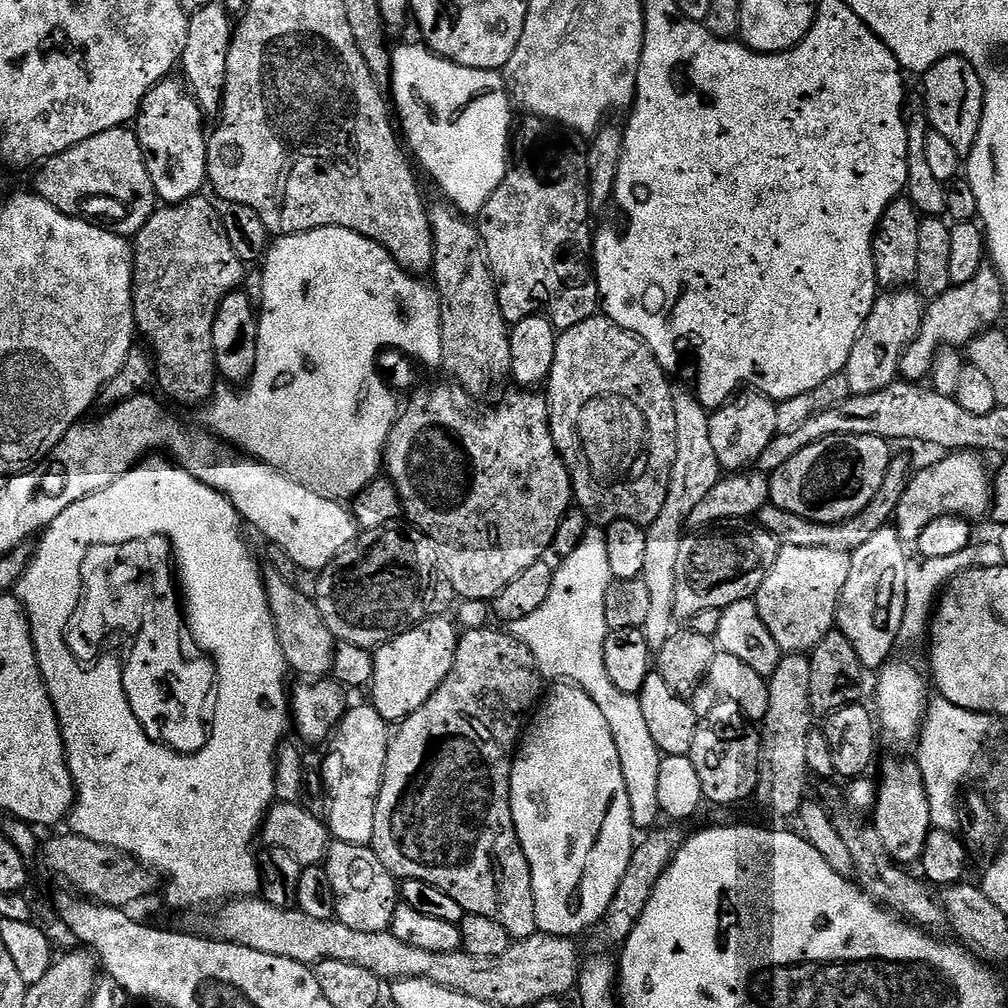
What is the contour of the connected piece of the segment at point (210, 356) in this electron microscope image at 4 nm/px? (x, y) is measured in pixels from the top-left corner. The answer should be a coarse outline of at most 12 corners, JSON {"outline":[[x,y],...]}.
{"outline":[[205,195],[133,237],[132,309],[156,384],[218,383],[218,306],[246,265]]}

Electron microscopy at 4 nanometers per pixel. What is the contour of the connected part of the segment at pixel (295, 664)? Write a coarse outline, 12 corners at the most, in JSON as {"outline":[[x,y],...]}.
{"outline":[[263,577],[285,665],[312,682],[331,673],[338,641],[315,599]]}

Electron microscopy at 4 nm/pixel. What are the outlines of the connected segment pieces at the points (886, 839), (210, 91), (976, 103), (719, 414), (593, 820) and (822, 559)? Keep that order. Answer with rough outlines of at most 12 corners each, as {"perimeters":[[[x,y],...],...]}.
{"perimeters":[[[885,762],[874,827],[886,854],[915,865],[933,826],[922,770]],[[223,3],[188,17],[182,79],[205,117],[224,104],[234,22]],[[963,56],[923,73],[931,131],[971,157],[986,107]],[[755,390],[709,415],[721,469],[751,469],[778,435],[777,401]],[[556,682],[510,806],[536,927],[579,937],[630,866],[614,734]],[[781,547],[754,597],[781,653],[836,628],[852,558]]]}

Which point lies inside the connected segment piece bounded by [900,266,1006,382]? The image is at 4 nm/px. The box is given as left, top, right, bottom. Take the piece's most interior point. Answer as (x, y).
(968, 310)

